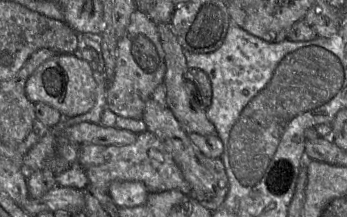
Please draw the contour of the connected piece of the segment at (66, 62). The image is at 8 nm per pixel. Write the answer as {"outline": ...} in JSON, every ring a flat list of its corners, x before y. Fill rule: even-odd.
{"outline":[[56,54,42,63,28,78,25,92,34,104,43,102,60,111,64,118,88,112,94,105,96,77,90,64,76,54]]}

